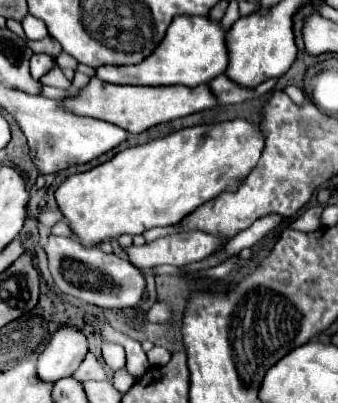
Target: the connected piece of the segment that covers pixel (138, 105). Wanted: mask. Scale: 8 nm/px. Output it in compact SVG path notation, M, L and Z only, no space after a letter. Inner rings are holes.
M96 76L90 78L90 84L78 92L76 98L62 100L62 106L74 114L80 116L90 116L98 120L112 122L126 132L140 134L148 130L150 126L182 118L200 110L208 110L218 106L212 90L208 90L208 84L200 84L194 88L188 86L116 86L116 84L106 84L98 80Z

